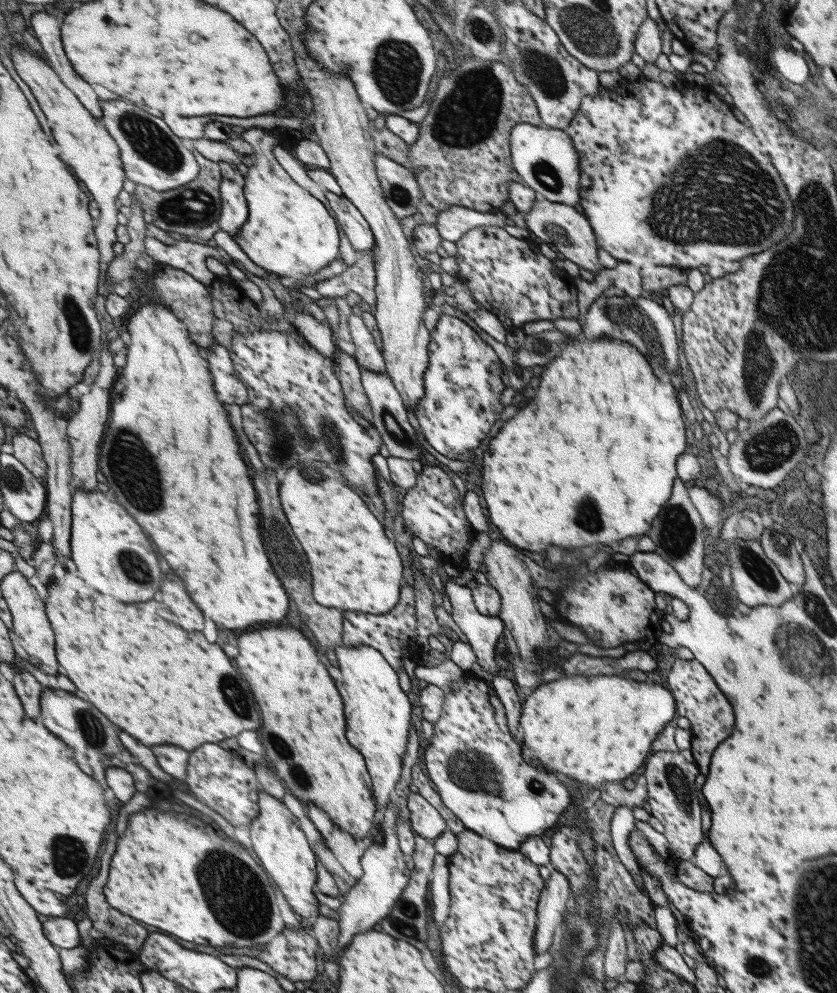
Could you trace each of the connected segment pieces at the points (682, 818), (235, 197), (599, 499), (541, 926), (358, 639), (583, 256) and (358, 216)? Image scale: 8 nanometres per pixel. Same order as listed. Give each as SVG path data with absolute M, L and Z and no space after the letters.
M658 751L647 762L644 776L647 778L649 813L664 826L663 834L668 839L672 855L676 859L692 861L696 847L708 838L708 826L702 826L704 818L700 817L702 796L699 795L699 768L686 761L680 751Z
M224 179L222 185L223 215L219 220L222 230L236 236L249 222L251 215L245 185Z
M571 338L562 349L562 356L554 358L542 372L542 382L538 388L538 396L530 400L512 420L504 424L496 440L490 442L490 448L484 454L484 470L482 470L482 490L486 508L492 524L500 530L508 544L514 544L521 551L542 552L548 546L564 546L564 548L584 548L594 544L610 544L630 536L642 537L649 533L655 518L659 516L663 506L672 496L672 484L676 480L676 460L686 450L686 428L682 422L682 410L676 400L676 392L672 384L658 380L651 363L630 343L616 341L615 338Z
M550 868L551 877L545 881L538 901L538 928L534 946L538 954L552 947L554 932L563 924L566 902L571 897L571 886L564 873Z
M410 585L402 586L402 594L400 594L400 602L394 607L390 613L386 615L374 615L366 613L356 613L355 611L346 611L345 614L345 644L347 646L366 646L375 647L379 650L385 659L391 663L395 669L403 670L404 663L402 662L402 650L409 652L413 660L418 660L424 648L417 641L418 627L416 618L415 602L415 587Z
M538 195L534 201L534 207L530 212L525 213L529 232L533 232L546 244L554 244L558 248L558 252L562 252L565 258L590 272L598 273L605 268L601 260L598 260L598 242L595 230L587 215L584 215L580 209L566 203L550 202Z
M329 194L331 208L335 211L347 236L352 239L360 256L371 252L375 248L375 236L371 231L369 222L356 208L356 204L346 195Z

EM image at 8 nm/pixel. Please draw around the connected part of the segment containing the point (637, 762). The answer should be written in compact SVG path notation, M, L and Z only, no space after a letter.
M562 676L560 680L541 684L524 700L519 724L523 732L523 757L539 768L554 774L562 772L589 787L621 782L644 764L652 743L676 716L677 704L672 694L658 684L650 686L621 676Z

